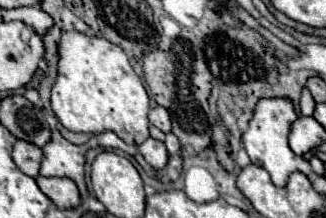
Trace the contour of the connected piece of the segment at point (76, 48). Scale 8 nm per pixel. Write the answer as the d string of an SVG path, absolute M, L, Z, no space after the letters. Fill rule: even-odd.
M65 31L59 43L59 75L51 91L51 107L61 125L75 133L103 133L113 131L129 145L141 145L149 137L149 97L143 87L143 81L133 71L127 55L115 43L109 43L103 37L83 35L79 31Z

